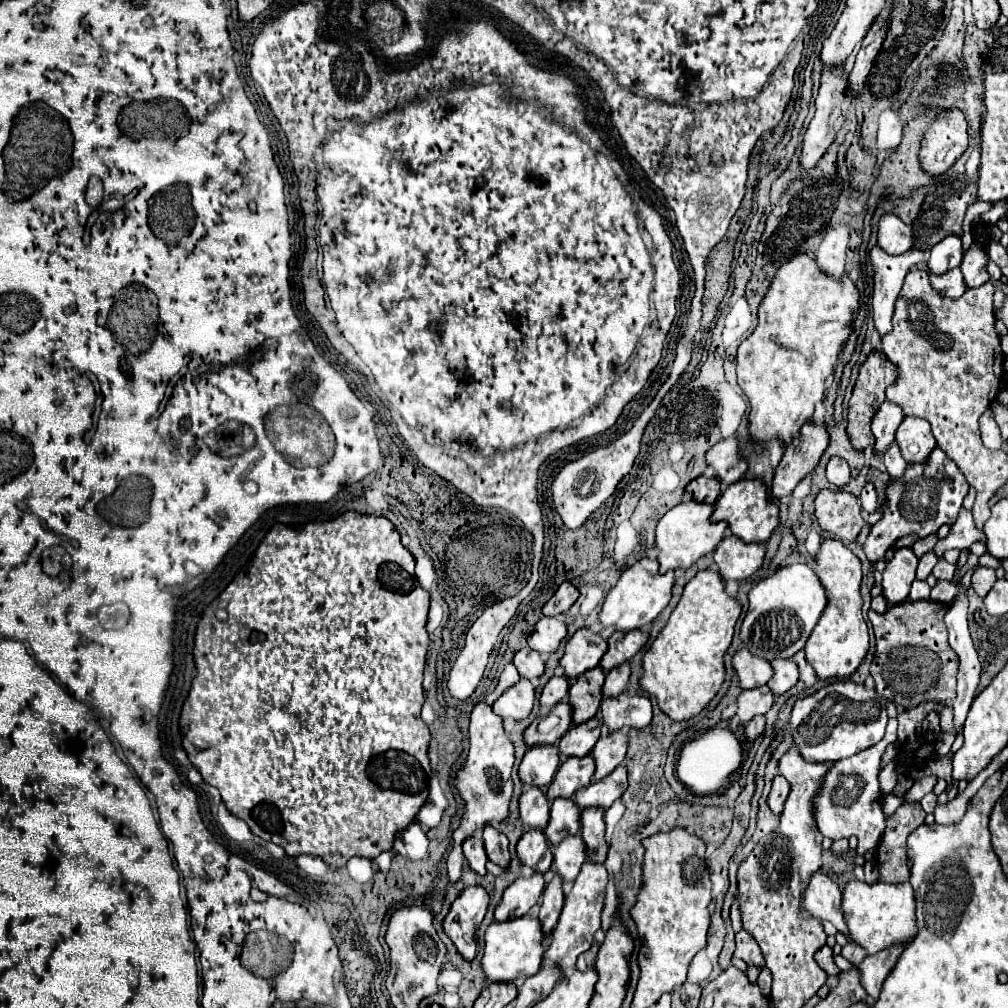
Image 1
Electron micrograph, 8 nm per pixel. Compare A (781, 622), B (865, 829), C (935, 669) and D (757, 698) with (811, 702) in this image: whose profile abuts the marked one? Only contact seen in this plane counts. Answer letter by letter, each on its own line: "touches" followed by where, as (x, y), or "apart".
A: apart
B: touches (864, 749)
C: touches (879, 694)
D: apart

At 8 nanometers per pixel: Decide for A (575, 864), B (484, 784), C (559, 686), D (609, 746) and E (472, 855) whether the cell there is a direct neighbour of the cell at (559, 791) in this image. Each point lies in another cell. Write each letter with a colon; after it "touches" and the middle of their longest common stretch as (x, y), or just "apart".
A: apart
B: apart
C: apart
D: touches (594, 765)
E: apart

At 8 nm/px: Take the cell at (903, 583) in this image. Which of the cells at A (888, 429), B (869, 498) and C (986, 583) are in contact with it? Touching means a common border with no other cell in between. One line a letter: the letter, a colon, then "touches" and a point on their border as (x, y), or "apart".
A: apart
B: apart
C: apart

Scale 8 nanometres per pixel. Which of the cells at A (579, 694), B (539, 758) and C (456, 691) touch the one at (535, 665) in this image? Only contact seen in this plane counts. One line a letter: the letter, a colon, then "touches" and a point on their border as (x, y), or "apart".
A: apart
B: apart
C: apart

